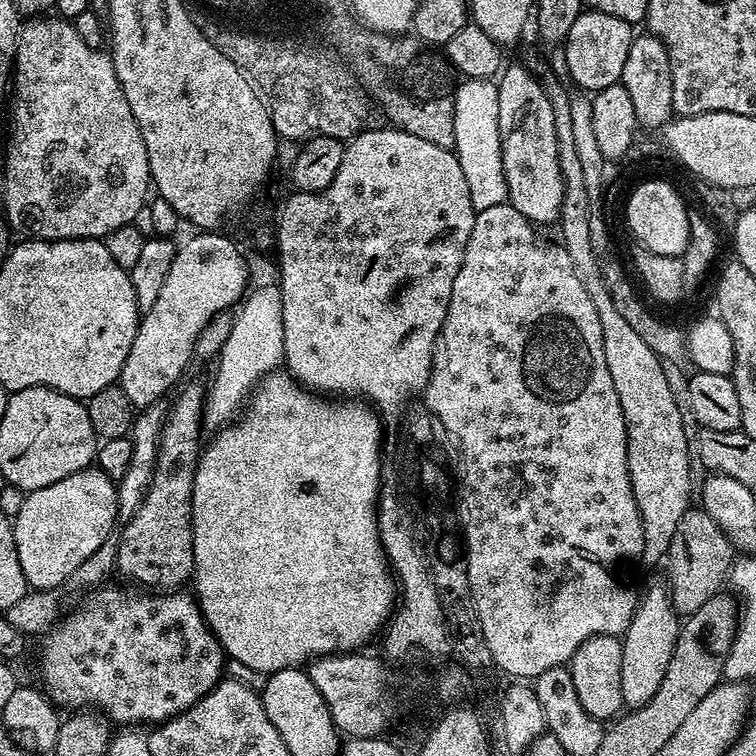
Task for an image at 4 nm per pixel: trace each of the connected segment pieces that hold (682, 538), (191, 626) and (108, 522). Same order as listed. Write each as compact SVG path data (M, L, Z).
M689 510L674 530L674 538L668 547L666 583L672 594L672 604L681 617L687 618L697 612L717 592L725 587L734 563L734 549L728 535L703 510Z
M108 587L89 591L76 610L53 624L43 637L42 688L52 703L65 704L68 710L97 709L120 726L152 726L182 714L210 694L225 675L226 653L200 613L195 595L188 590L157 594L152 590L123 592Z
M93 466L70 474L70 478L62 478L62 482L54 482L54 486L46 486L25 495L22 511L14 517L12 529L14 542L18 546L18 562L22 566L22 574L26 574L29 589L56 590L61 587L59 584L67 585L74 570L78 570L78 566L82 566L82 562L86 562L86 558L90 558L98 546L108 541L118 524L116 485L117 481Z

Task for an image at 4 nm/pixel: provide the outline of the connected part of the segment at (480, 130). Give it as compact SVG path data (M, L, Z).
M465 79L457 83L454 102L455 154L466 174L466 186L470 186L470 202L477 212L490 210L490 206L505 203L508 187L504 181L504 167L500 153L500 94L491 79Z

